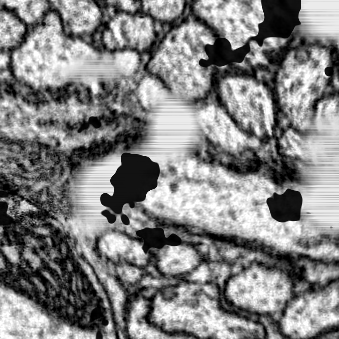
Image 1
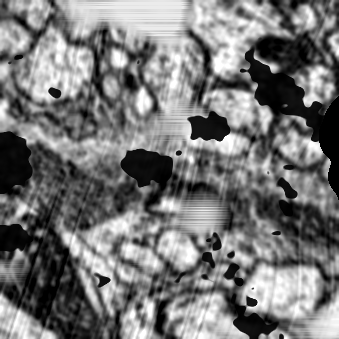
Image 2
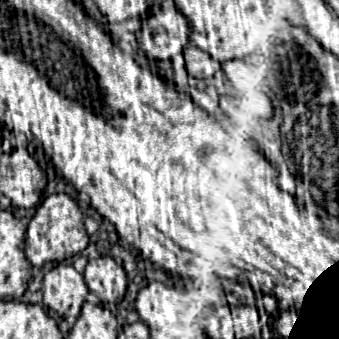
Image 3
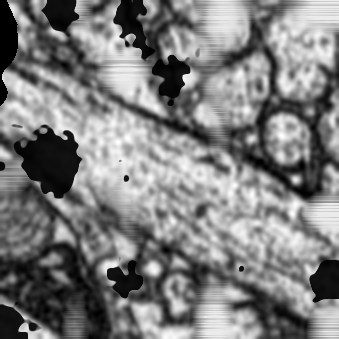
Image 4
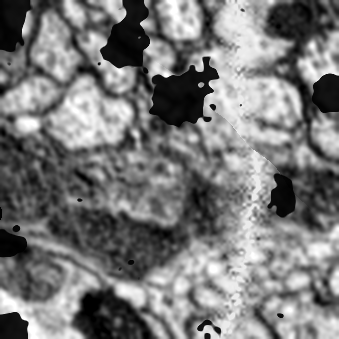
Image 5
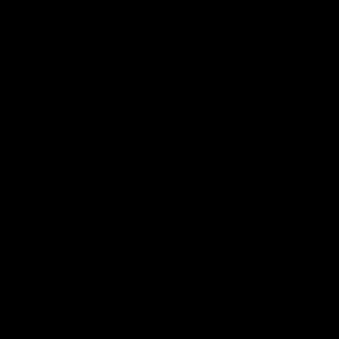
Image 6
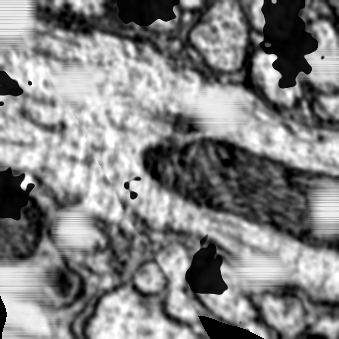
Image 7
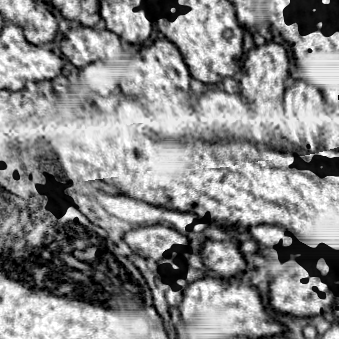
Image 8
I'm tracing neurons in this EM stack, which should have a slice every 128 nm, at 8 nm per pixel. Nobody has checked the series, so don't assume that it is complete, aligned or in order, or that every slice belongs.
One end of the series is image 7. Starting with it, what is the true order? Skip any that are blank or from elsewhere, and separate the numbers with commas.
7, 3, 4, 8, 1, 2, 5

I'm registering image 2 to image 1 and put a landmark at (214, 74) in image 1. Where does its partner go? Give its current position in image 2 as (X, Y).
(202, 87)

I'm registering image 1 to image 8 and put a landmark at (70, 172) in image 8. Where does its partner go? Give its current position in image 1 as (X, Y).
(65, 166)

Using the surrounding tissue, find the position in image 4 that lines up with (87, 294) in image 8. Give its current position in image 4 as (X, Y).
(59, 320)

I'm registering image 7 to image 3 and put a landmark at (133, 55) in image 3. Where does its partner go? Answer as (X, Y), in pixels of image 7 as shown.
(193, 228)

